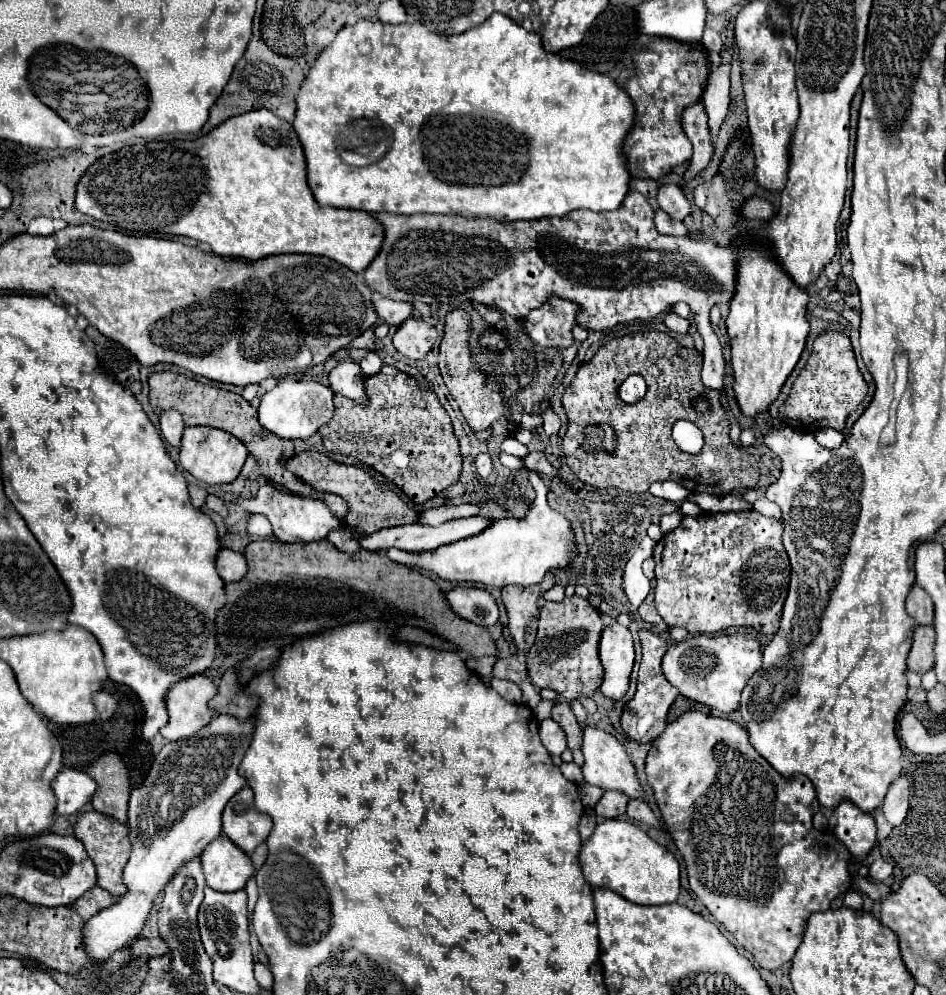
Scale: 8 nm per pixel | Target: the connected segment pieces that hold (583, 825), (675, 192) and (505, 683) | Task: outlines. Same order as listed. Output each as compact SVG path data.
M591 810L583 812L581 820L579 820L579 832L581 832L581 840L587 840L591 836L591 832L595 830L595 824L597 824L597 818Z
M663 184L657 194L661 210L665 210L675 220L685 220L691 214L691 204L679 184Z
M493 678L493 680L491 680L491 688L493 688L497 694L501 694L505 700L509 700L509 702L515 702L515 704L521 702L521 690L519 690L519 686L517 686L515 682L511 682L511 680Z

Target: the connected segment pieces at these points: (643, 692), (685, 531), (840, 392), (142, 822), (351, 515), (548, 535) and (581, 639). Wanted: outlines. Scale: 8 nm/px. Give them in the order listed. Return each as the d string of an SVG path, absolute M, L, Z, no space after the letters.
M639 628L639 640L643 646L643 660L641 660L641 672L639 672L639 680L637 680L637 692L621 714L621 728L631 740L635 740L639 744L647 744L647 742L653 742L665 730L669 706L679 696L679 690L675 686L671 686L661 672L661 658L667 650L667 640L645 628Z
M755 510L683 516L679 528L653 548L659 616L669 628L683 626L693 636L739 626L763 628L765 636L773 636L779 630L791 574L781 536L783 522Z
M821 332L813 342L813 352L797 376L787 400L779 406L781 420L799 432L817 432L819 428L843 430L847 418L863 402L867 382L863 380L849 336L841 332Z
M215 716L205 728L201 728L195 736L167 742L155 756L147 778L139 788L131 790L129 810L127 810L127 826L129 826L129 842L131 856L123 868L123 884L127 892L109 908L101 910L83 926L83 950L95 964L105 964L117 950L125 948L133 938L137 938L151 914L155 898L165 890L165 886L173 880L173 876L193 858L199 858L205 846L221 836L221 812L225 804L237 794L247 782L239 776L239 764L243 754L251 744L253 734L253 718L247 722L239 722L233 716Z
M301 452L295 454L291 460L285 462L285 468L289 472L293 472L303 484L311 486L313 490L321 490L321 492L333 492L337 496L341 496L347 506L349 512L347 516L341 518L343 528L335 530L327 536L329 542L333 542L333 546L341 552L347 554L357 554L363 548L359 546L359 534L375 534L383 528L389 526L401 526L401 524L409 524L409 522L417 522L419 520L419 512L409 508L389 486L379 484L369 472L365 472L363 468L357 466L345 466L345 464L337 464L331 458L327 458L321 452Z
M501 452L499 460L503 466L509 466L511 470L525 470L529 474L529 482L535 488L537 496L535 496L531 512L525 518L495 520L495 524L491 524L487 532L481 532L479 536L473 536L461 542L439 546L437 550L405 552L399 548L389 548L387 556L409 568L425 568L437 574L441 580L451 582L453 586L457 584L483 586L483 588L503 588L507 584L533 586L543 580L545 572L565 568L569 560L575 556L575 538L565 516L547 506L545 482L539 478L537 472L525 468L523 458Z
M565 596L561 602L545 602L539 616L539 632L535 644L527 652L527 674L537 688L551 688L557 692L551 718L561 724L567 734L567 746L571 750L581 748L583 732L575 720L571 702L581 696L593 696L603 682L603 666L599 660L599 640L603 632L603 620L597 608L593 608L583 596Z

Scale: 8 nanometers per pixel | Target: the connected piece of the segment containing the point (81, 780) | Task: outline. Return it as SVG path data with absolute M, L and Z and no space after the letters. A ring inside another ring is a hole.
M61 768L57 778L51 782L51 790L57 798L57 814L75 814L79 812L95 792L95 780L85 772L73 768Z

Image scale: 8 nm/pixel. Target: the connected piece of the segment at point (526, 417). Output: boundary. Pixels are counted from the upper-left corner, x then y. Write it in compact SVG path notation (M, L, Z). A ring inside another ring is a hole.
M524 413L520 422L520 426L527 430L534 430L537 426L541 426L543 419L540 414L527 414Z

